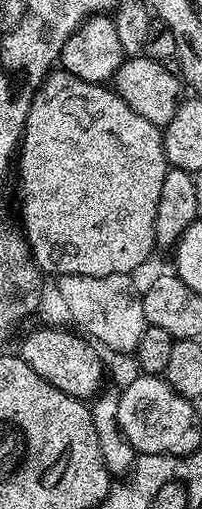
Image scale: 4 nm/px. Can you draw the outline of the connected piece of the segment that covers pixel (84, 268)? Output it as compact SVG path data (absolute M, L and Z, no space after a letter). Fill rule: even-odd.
M52 69L39 86L39 92L33 97L29 117L25 121L21 146L17 152L17 171L19 167L19 215L23 218L21 230L31 247L35 264L44 276L60 277L63 275L80 275L89 278L105 278L110 274L131 275L142 262L145 262L155 245L155 222L157 221L157 201L161 201L161 185L165 182L165 173L169 164L163 148L162 130L153 121L146 120L134 112L125 100L110 86L101 83L81 81L73 73L62 69Z

